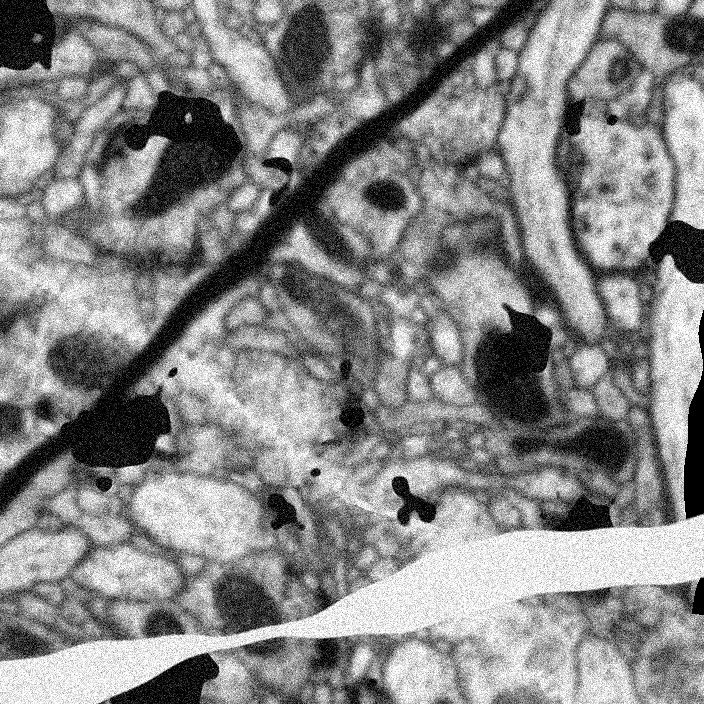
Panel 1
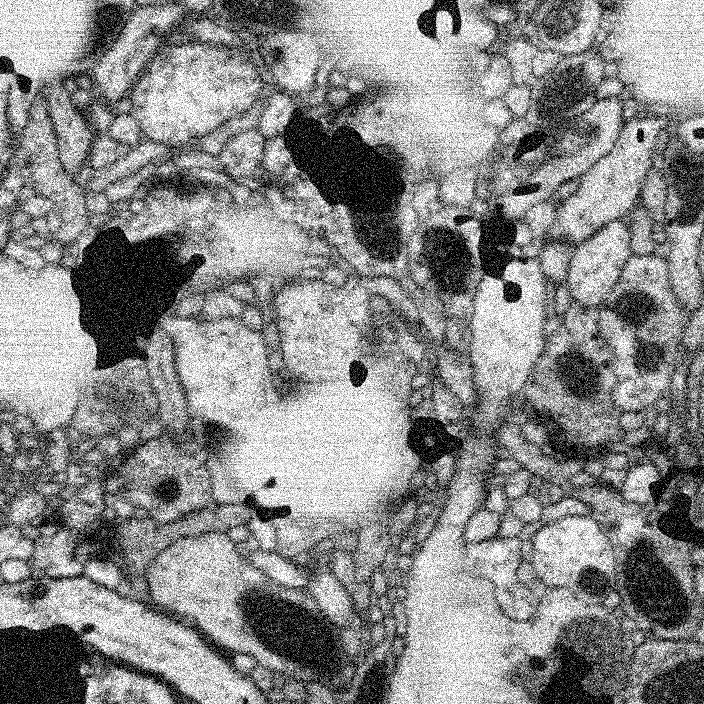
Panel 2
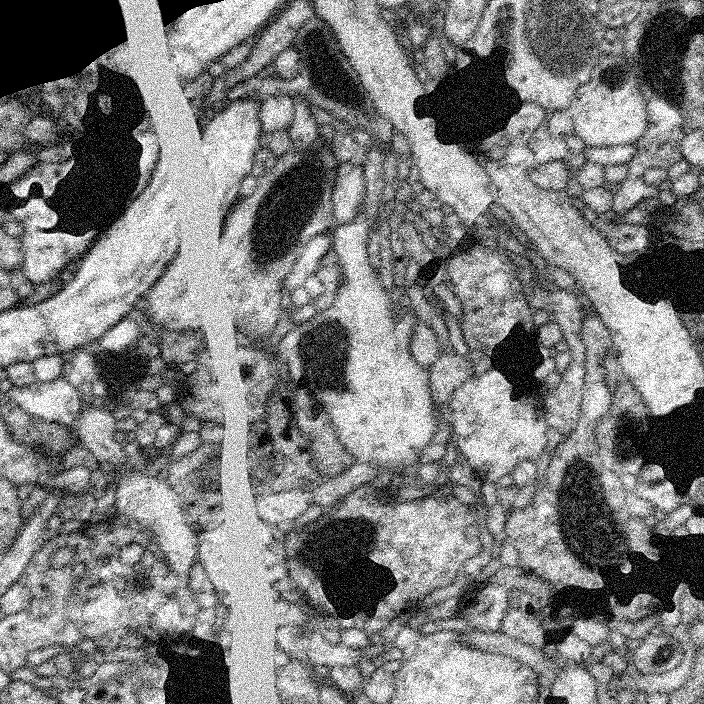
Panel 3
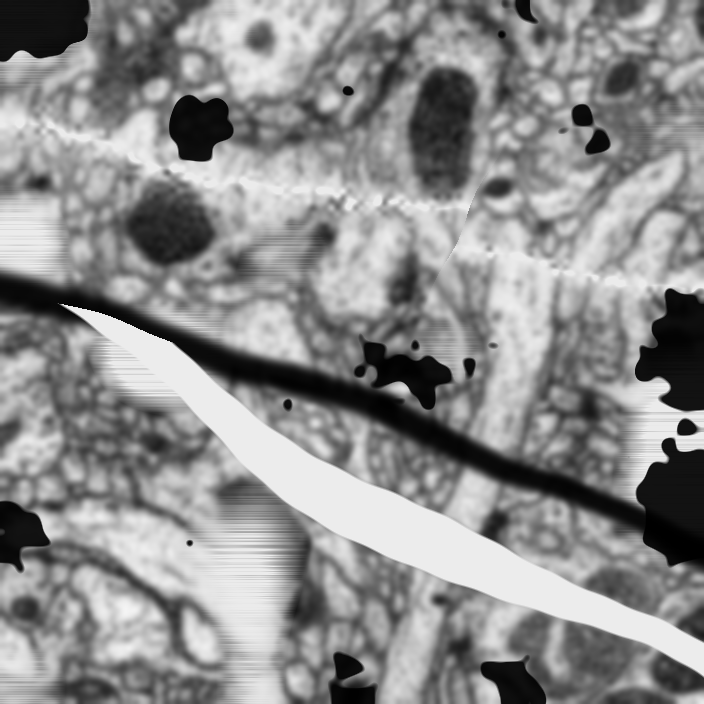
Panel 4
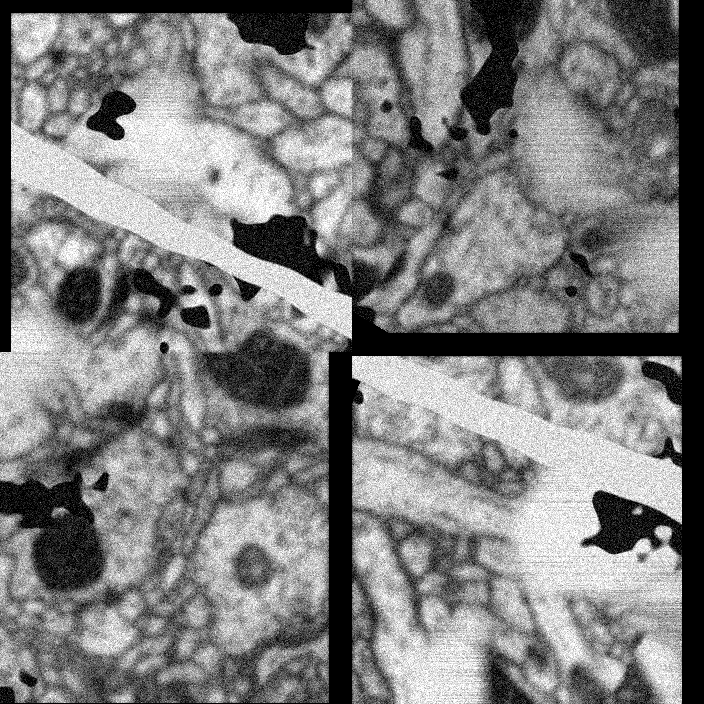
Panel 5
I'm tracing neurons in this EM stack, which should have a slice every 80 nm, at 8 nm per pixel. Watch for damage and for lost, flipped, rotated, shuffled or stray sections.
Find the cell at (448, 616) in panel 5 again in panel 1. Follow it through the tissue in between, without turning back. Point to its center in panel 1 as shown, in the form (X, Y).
(589, 364)

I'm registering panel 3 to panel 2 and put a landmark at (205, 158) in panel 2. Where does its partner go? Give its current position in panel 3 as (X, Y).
(444, 631)

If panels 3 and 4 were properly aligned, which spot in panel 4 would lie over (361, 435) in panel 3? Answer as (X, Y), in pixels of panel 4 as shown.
(230, 329)

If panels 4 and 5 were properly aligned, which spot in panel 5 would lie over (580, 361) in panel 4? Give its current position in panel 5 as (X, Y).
(221, 75)

